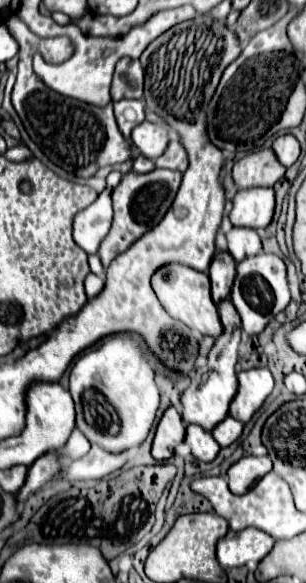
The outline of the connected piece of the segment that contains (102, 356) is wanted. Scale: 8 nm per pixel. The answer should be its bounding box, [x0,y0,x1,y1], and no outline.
[69,332,159,452]

